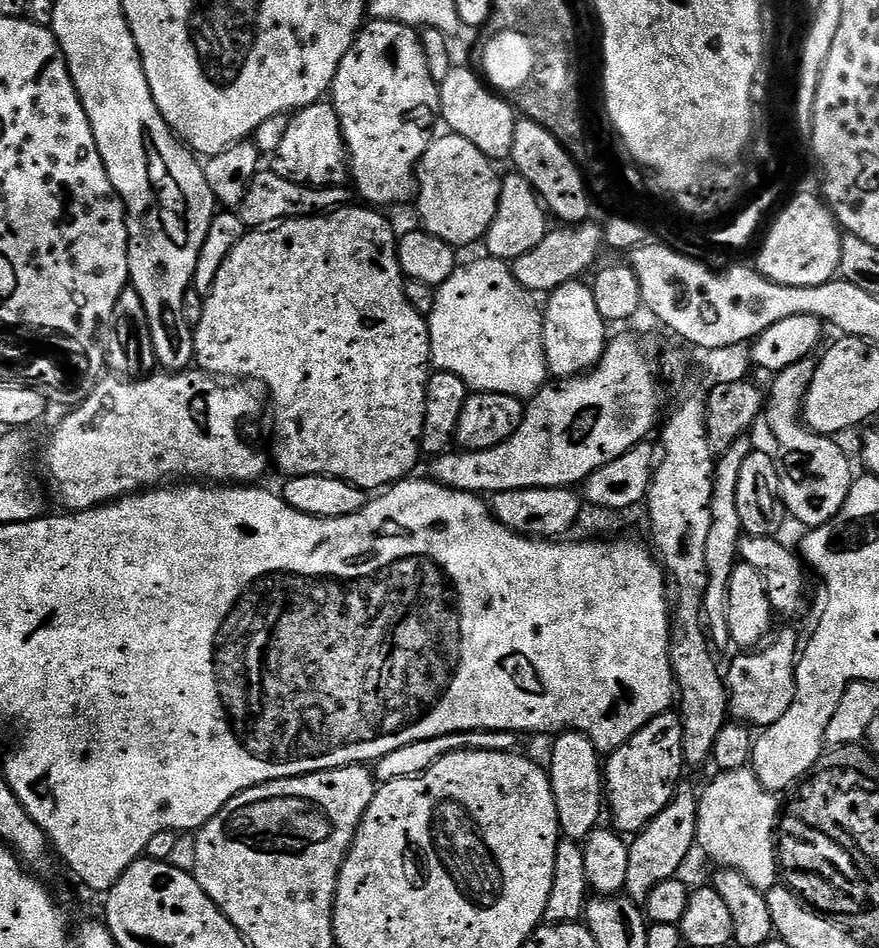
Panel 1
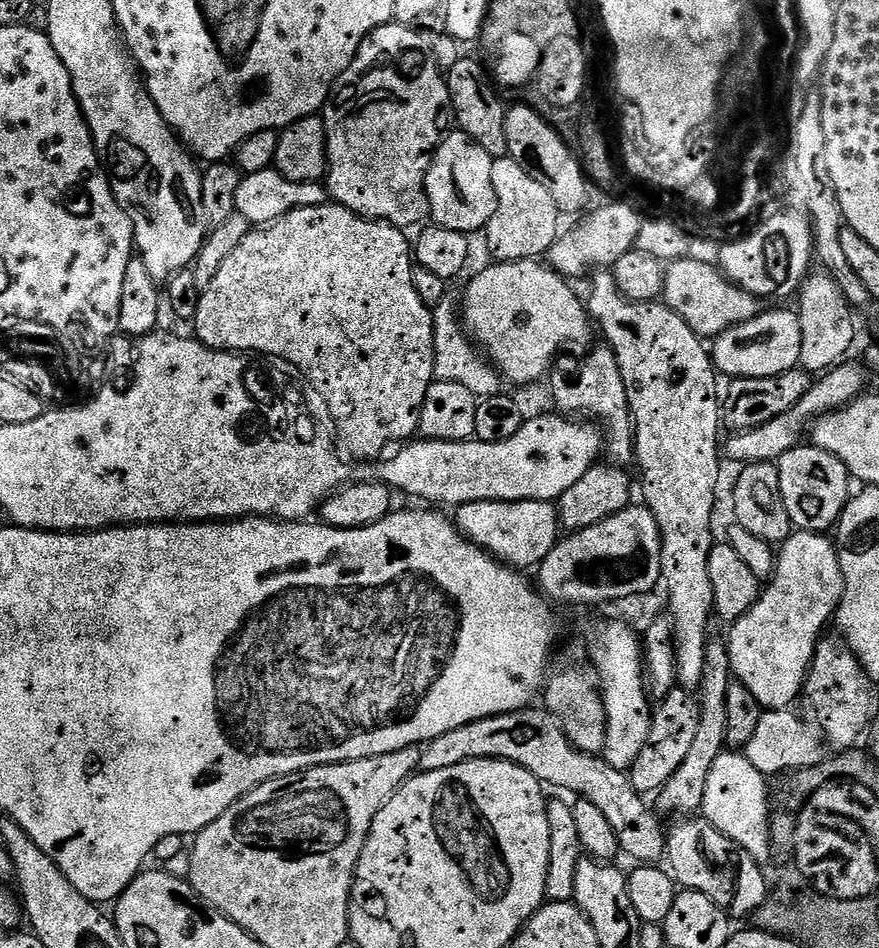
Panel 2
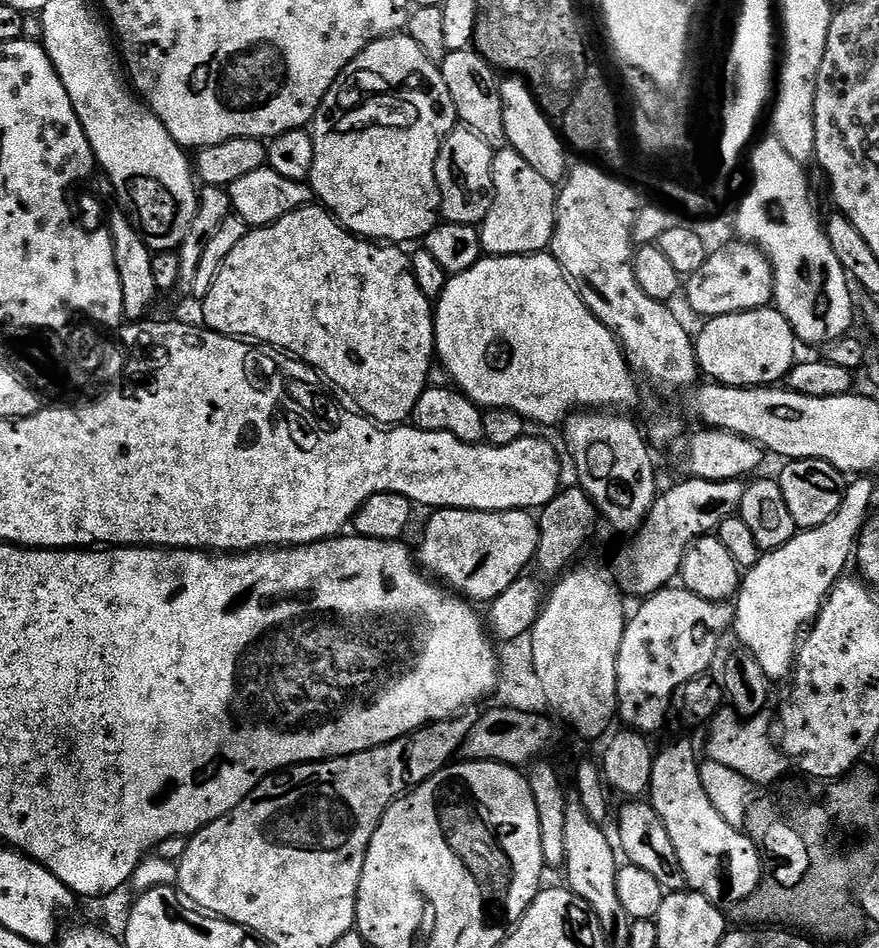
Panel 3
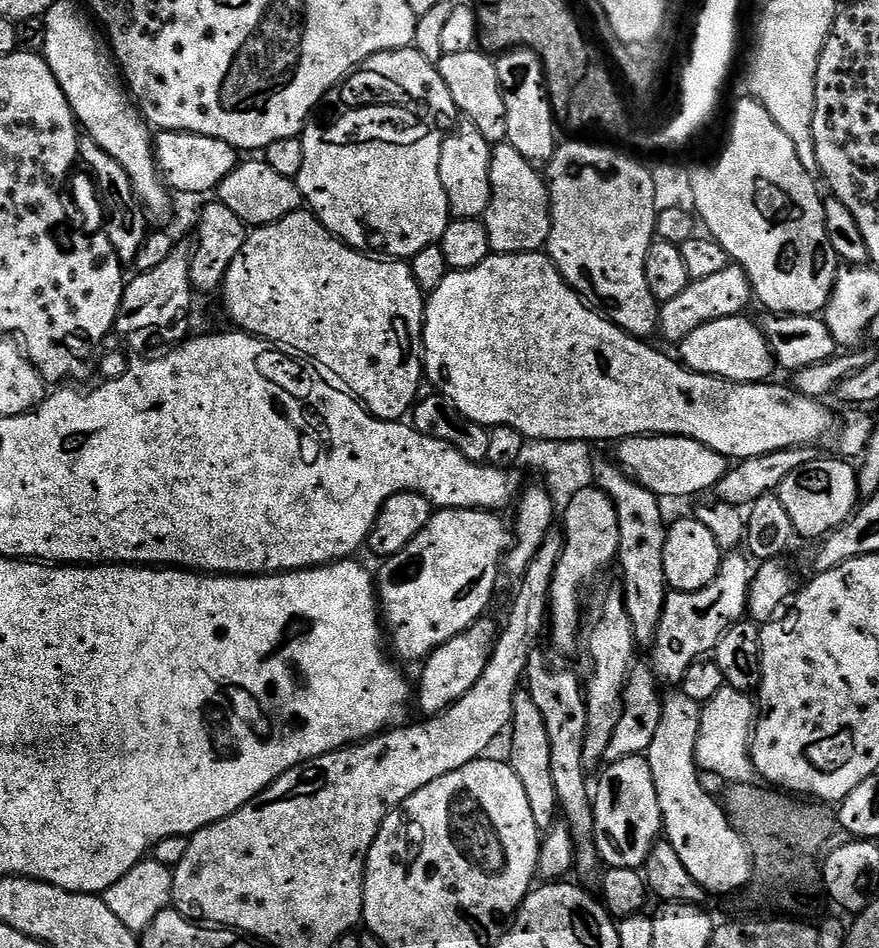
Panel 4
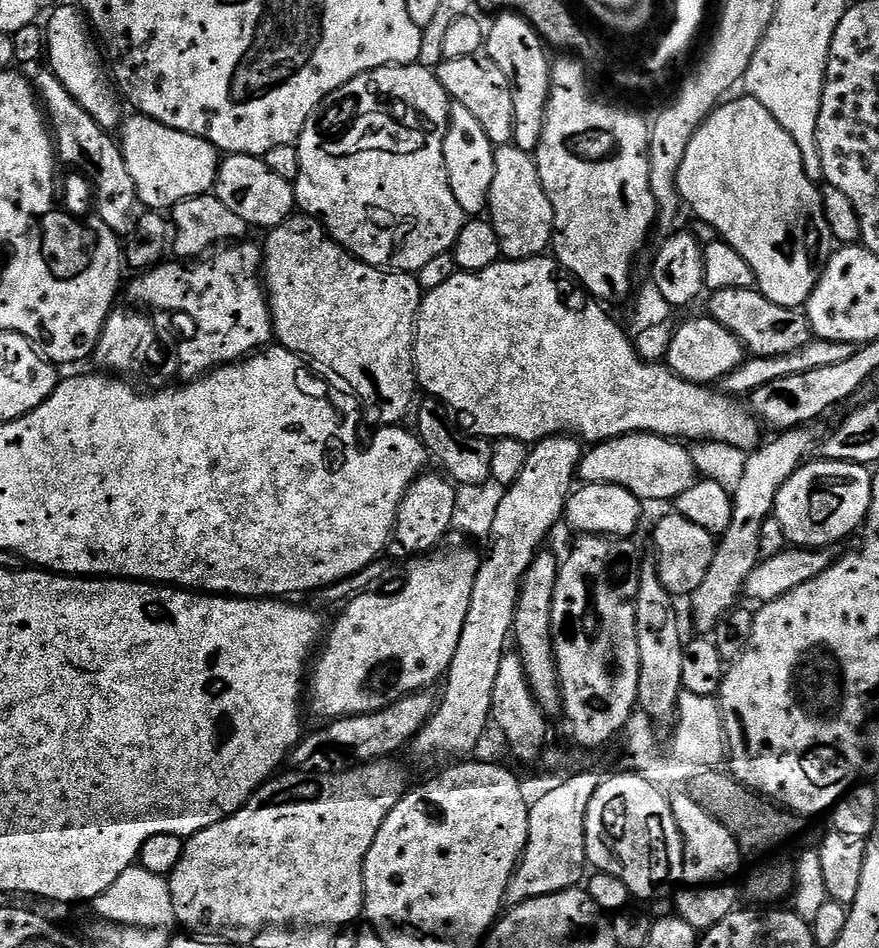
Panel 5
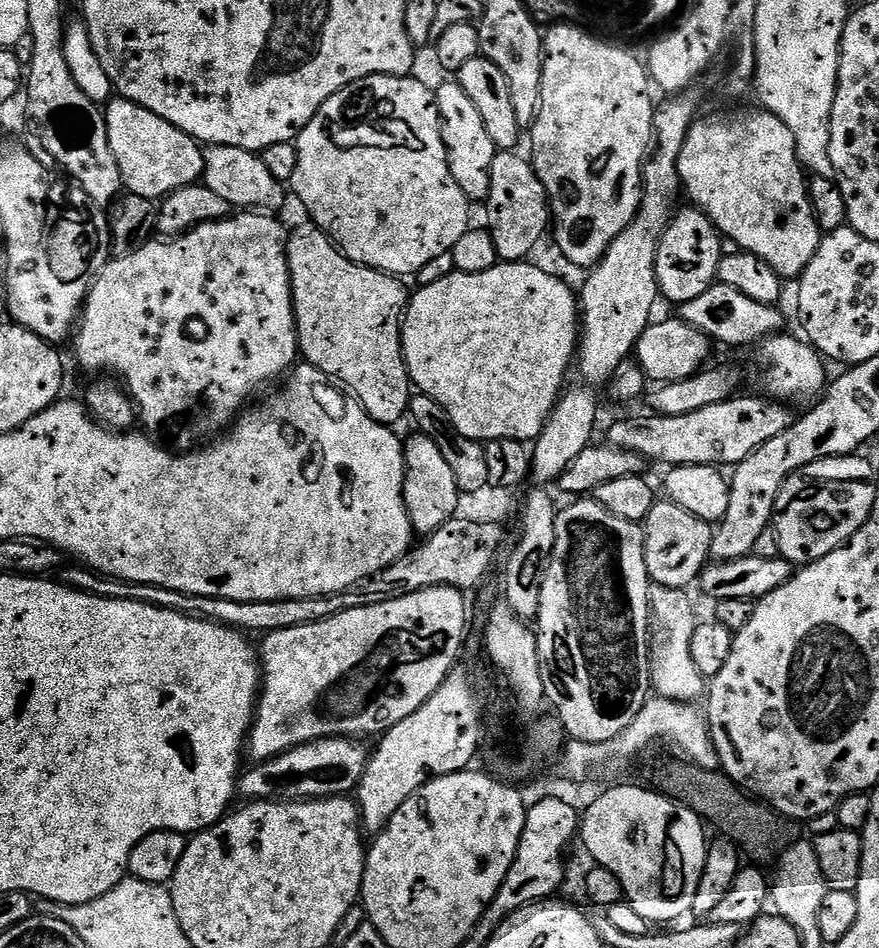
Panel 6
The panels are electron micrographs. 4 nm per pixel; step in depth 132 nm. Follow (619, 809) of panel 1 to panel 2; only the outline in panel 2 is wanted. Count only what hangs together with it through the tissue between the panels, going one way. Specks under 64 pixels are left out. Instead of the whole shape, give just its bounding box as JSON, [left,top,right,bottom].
[630,686,700,794]

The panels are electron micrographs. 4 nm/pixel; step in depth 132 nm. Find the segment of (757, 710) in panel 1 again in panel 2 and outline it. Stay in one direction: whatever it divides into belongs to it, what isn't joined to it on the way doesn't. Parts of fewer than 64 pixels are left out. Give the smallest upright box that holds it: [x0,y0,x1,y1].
[726,530,844,710]

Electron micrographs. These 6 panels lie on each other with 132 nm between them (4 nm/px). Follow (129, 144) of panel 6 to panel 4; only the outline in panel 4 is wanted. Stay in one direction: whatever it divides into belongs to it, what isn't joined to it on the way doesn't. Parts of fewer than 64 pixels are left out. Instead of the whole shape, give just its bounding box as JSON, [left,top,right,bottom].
[155,131,238,196]

